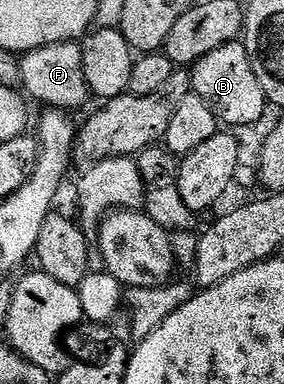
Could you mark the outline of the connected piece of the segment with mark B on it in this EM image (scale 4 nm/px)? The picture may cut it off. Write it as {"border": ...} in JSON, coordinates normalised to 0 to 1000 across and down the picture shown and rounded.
{"border":[[[831,104],[792,109],[778,122],[757,125],[754,133],[729,135],[694,161],[673,172],[673,234],[676,242],[701,250],[701,260],[715,260],[715,271],[729,271],[729,281],[743,281],[743,292],[757,299],[768,320],[806,328],[877,328],[863,333],[891,333],[905,315],[933,297],[933,276],[940,279],[940,258],[926,229],[912,229],[912,208],[898,208],[898,188],[884,188],[884,156],[863,133],[859,107]]]}

